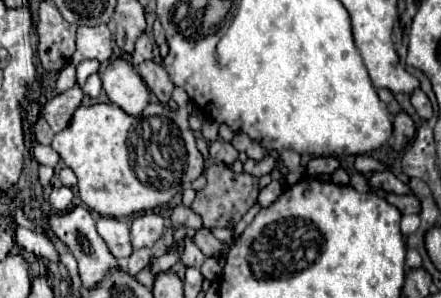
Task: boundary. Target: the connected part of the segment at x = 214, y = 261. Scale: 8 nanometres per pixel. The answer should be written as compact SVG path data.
M207 257L207 259L203 261L203 265L201 265L201 273L203 273L203 277L209 279L209 281L217 279L217 277L221 275L221 271L223 271L223 269L221 269L217 257Z

